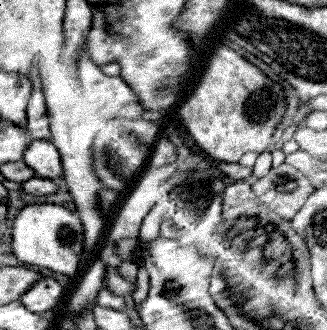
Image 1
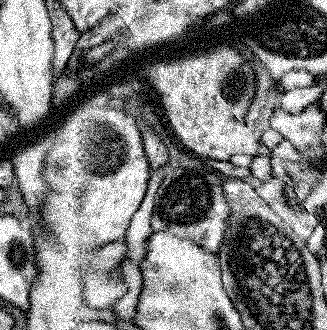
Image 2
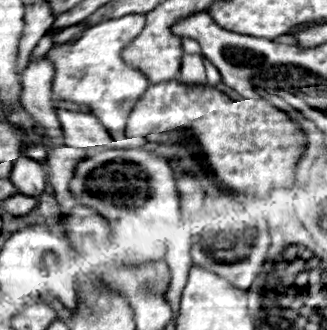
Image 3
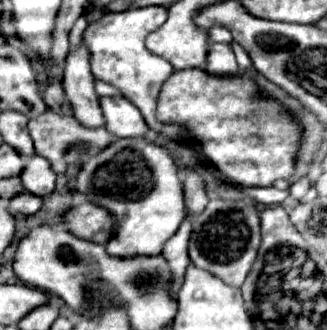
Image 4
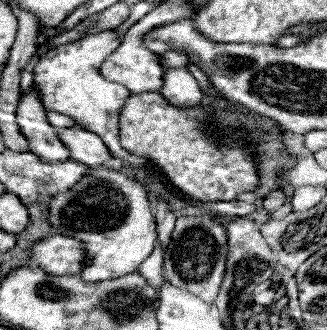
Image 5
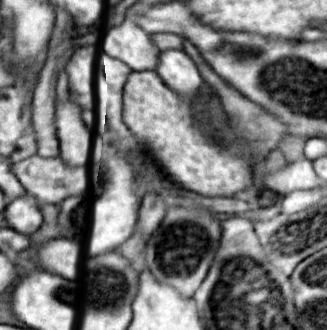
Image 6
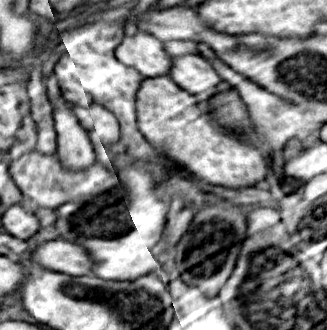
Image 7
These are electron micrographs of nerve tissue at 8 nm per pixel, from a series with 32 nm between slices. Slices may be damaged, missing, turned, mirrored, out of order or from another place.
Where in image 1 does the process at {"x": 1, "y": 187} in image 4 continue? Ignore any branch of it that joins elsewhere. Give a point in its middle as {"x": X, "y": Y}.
{"x": 17, "y": 172}

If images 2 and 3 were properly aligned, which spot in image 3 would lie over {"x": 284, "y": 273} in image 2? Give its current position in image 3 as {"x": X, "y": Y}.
{"x": 317, "y": 299}

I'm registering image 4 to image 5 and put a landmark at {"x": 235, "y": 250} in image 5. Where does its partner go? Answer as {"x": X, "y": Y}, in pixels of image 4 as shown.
{"x": 266, "y": 237}

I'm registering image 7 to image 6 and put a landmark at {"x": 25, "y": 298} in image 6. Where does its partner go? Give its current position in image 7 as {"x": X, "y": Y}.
{"x": 31, "y": 293}

